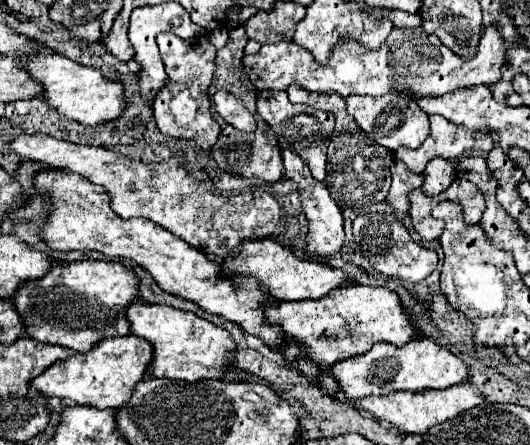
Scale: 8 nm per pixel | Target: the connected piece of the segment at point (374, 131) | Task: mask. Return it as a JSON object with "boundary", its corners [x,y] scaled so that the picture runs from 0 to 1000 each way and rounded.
{"boundary":[[[730,209],[723,218],[670,213],[670,218],[655,218],[651,227],[655,227],[655,249],[658,249],[658,258],[666,258],[670,276],[700,312],[708,312],[715,326],[730,330],[734,339],[745,339],[749,330],[787,335],[809,303],[806,254],[798,254],[791,245],[791,236],[768,213],[753,213],[753,209]]]}

